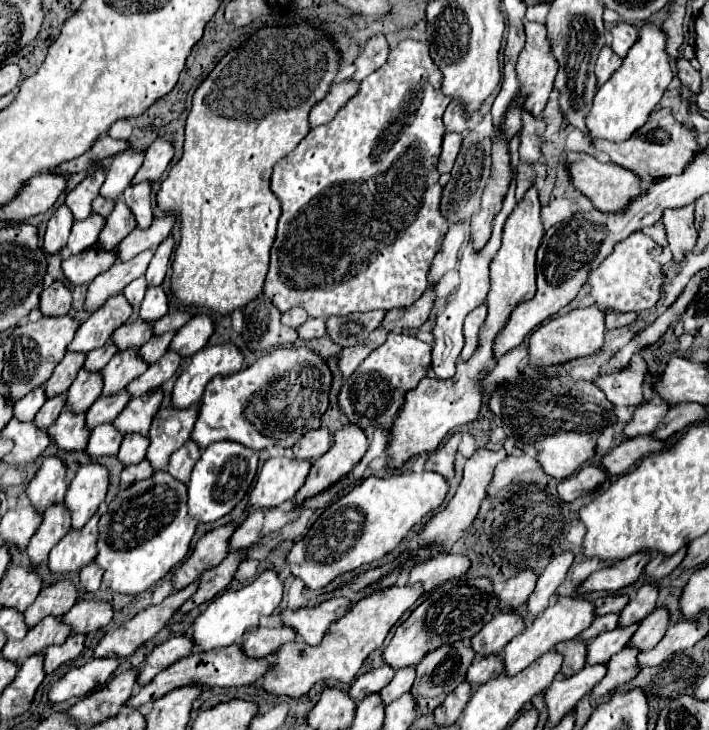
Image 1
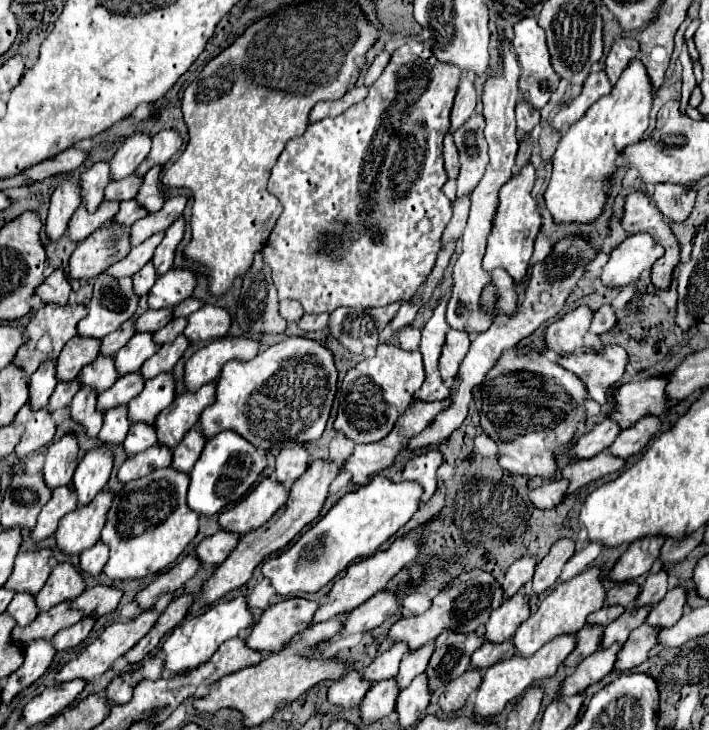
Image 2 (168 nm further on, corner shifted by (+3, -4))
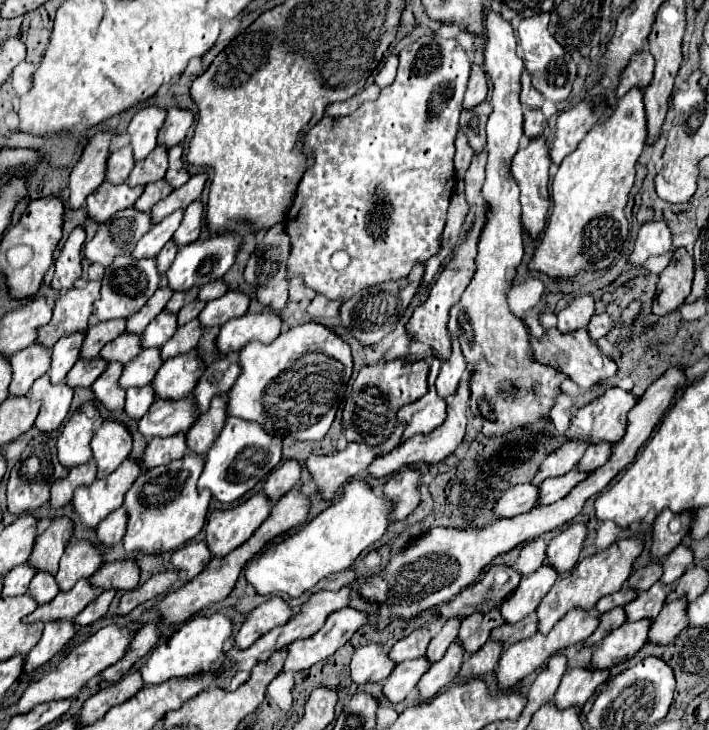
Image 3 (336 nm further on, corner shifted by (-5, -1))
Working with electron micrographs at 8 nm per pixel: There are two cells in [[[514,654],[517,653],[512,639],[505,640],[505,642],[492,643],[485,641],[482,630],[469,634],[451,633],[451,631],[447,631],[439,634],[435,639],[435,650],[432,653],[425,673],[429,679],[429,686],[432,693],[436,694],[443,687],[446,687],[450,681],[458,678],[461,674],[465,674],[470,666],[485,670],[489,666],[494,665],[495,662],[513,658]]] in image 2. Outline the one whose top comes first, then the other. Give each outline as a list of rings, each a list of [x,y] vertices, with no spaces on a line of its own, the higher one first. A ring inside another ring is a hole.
[[[482,630],[475,633],[439,634],[435,639],[435,650],[425,670],[432,693],[438,693],[446,685],[465,674],[471,666],[471,656],[485,642]]]
[[[513,640],[492,643],[483,642],[482,646],[474,651],[471,656],[471,666],[485,670],[501,660],[513,658],[516,653]]]

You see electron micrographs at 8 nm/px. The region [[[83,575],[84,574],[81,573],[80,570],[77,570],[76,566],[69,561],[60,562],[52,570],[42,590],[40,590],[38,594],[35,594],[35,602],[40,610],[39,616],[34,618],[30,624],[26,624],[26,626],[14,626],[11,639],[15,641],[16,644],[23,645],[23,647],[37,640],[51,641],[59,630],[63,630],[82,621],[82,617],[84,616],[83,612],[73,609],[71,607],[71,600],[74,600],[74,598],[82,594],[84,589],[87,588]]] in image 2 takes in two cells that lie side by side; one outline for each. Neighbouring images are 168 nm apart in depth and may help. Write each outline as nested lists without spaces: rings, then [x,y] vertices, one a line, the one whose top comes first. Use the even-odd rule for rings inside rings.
[[[60,562],[51,572],[42,590],[35,594],[35,602],[40,612],[47,612],[60,602],[74,600],[86,587],[83,573],[74,564]]]
[[[71,601],[60,602],[47,612],[40,612],[39,616],[34,618],[30,624],[14,626],[11,639],[23,647],[37,640],[51,641],[59,630],[82,621],[83,616],[81,610],[71,607]]]

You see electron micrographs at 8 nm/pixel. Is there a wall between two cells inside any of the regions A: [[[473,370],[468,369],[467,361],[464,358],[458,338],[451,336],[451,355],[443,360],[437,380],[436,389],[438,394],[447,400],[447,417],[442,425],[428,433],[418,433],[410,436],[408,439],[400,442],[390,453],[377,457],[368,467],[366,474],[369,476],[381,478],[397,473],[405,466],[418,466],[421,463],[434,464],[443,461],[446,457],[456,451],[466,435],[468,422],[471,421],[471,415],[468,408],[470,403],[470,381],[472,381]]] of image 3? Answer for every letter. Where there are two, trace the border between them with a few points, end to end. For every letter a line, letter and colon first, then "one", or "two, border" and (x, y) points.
A: two, border (467, 368), (459, 379), (454, 393), (446, 399)

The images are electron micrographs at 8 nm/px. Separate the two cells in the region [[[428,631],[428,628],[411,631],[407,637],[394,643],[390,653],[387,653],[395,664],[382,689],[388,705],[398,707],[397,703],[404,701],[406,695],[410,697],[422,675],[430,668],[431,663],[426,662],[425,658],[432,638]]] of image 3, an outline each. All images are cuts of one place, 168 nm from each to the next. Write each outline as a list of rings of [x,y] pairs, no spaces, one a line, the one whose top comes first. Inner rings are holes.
[[[420,628],[411,631],[407,637],[399,639],[390,649],[389,659],[394,664],[406,662],[408,660],[425,657],[426,650],[431,640],[428,628]]]
[[[425,657],[408,660],[395,664],[390,676],[385,678],[383,697],[386,697],[388,705],[398,707],[397,703],[404,701],[404,697],[412,694],[422,675],[428,671],[430,664]]]

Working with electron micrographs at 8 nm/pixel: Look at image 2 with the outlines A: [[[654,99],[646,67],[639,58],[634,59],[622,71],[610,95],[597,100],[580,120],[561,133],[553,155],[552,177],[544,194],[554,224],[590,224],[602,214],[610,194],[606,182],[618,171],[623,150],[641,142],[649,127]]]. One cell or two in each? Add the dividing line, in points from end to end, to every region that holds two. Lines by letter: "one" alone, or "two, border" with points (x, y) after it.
A: one

